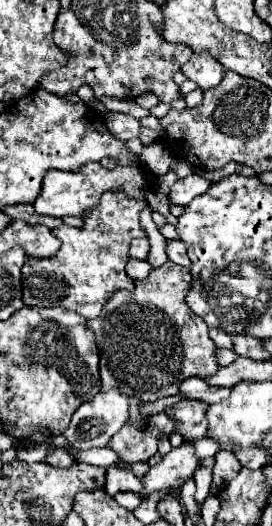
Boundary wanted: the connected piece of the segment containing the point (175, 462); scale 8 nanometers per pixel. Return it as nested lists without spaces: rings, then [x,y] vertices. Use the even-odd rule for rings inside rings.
[[[184,442],[180,448],[172,448],[166,456],[162,456],[160,464],[152,466],[140,482],[144,490],[138,496],[148,498],[154,492],[178,492],[180,486],[194,474],[200,460],[194,454],[194,446]]]

